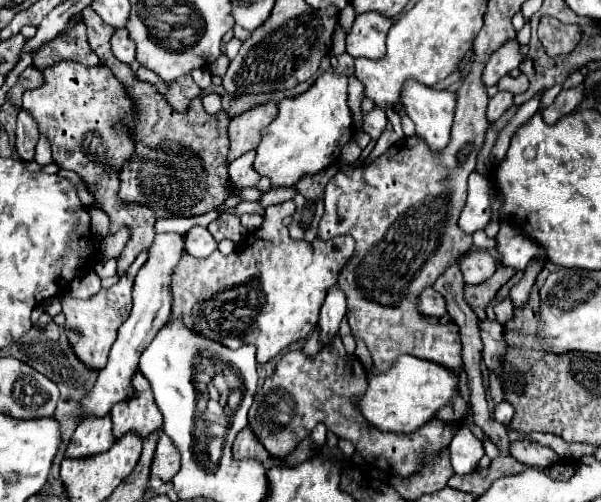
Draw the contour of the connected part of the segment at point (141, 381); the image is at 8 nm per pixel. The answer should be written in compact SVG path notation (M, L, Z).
M137 373L133 377L133 387L135 387L135 395L129 401L117 403L111 409L115 439L121 439L125 433L137 433L141 439L145 439L151 433L159 431L163 425L161 413L149 389L149 381L141 373Z

